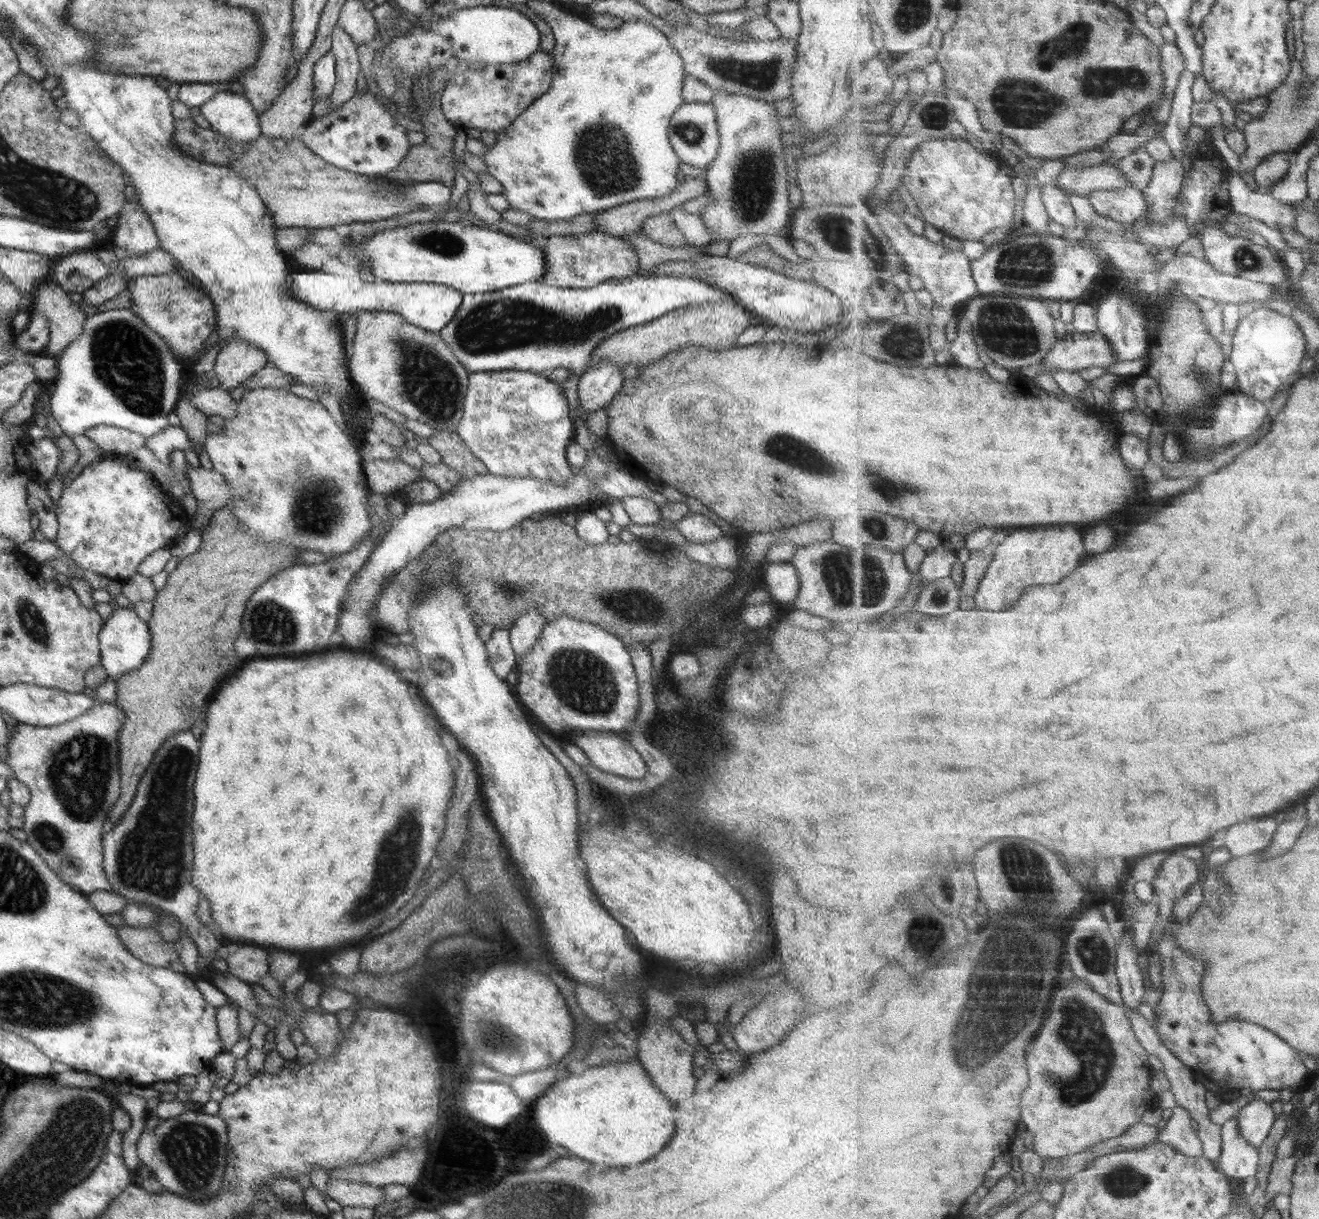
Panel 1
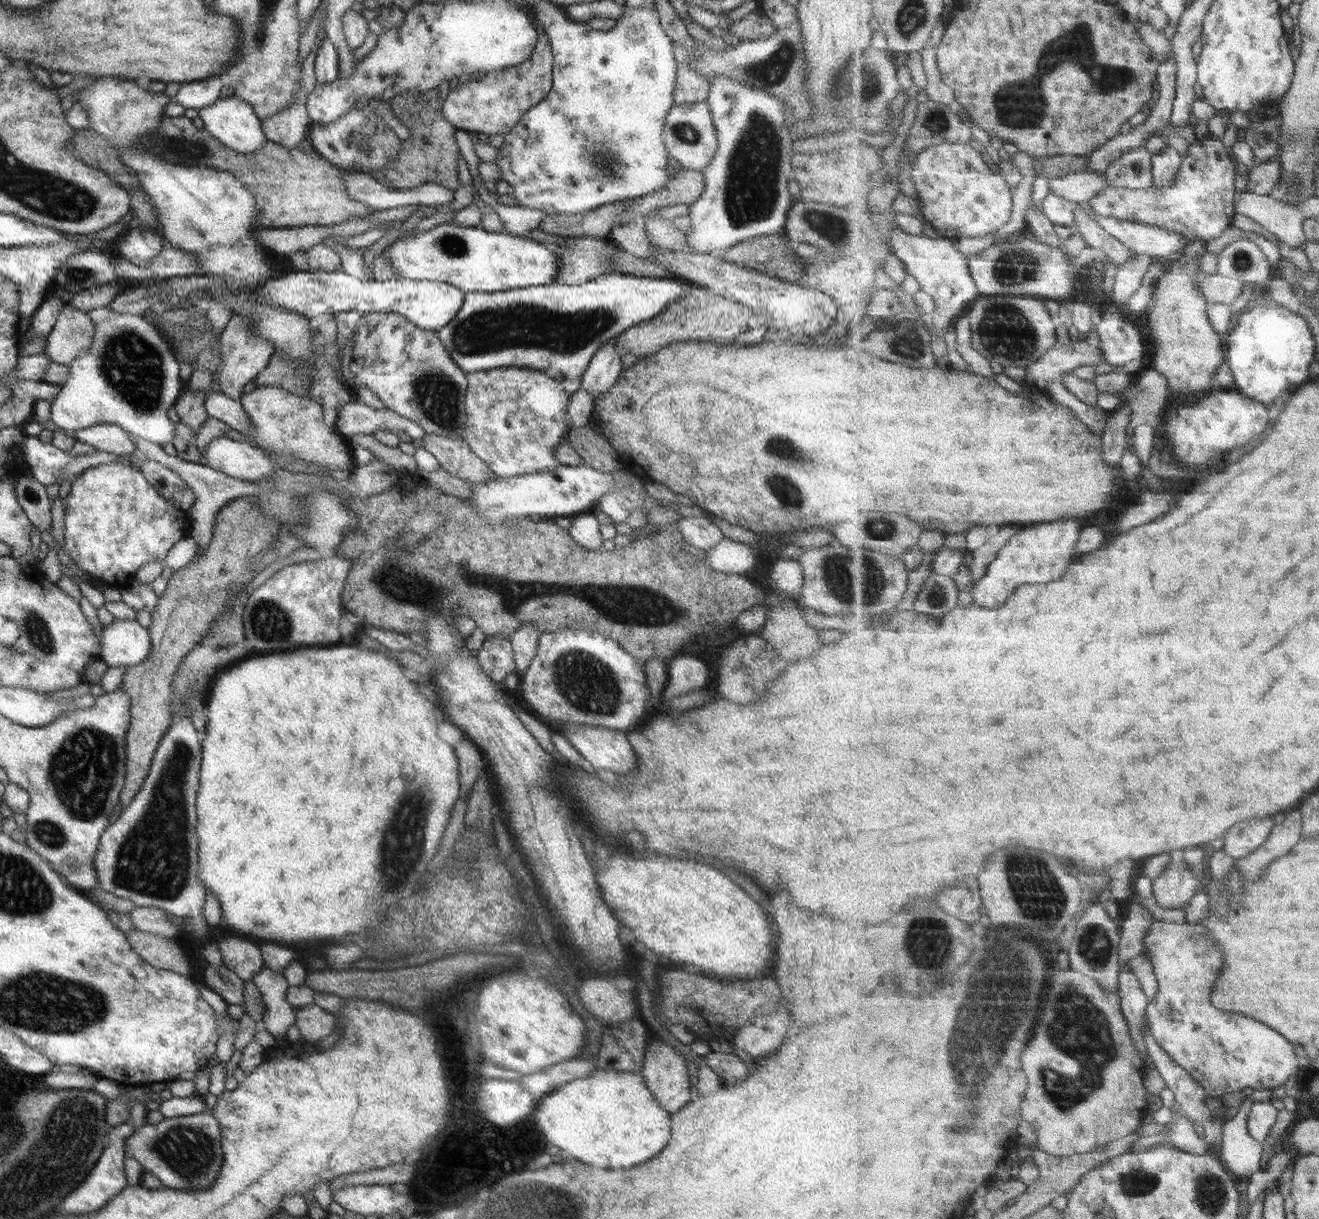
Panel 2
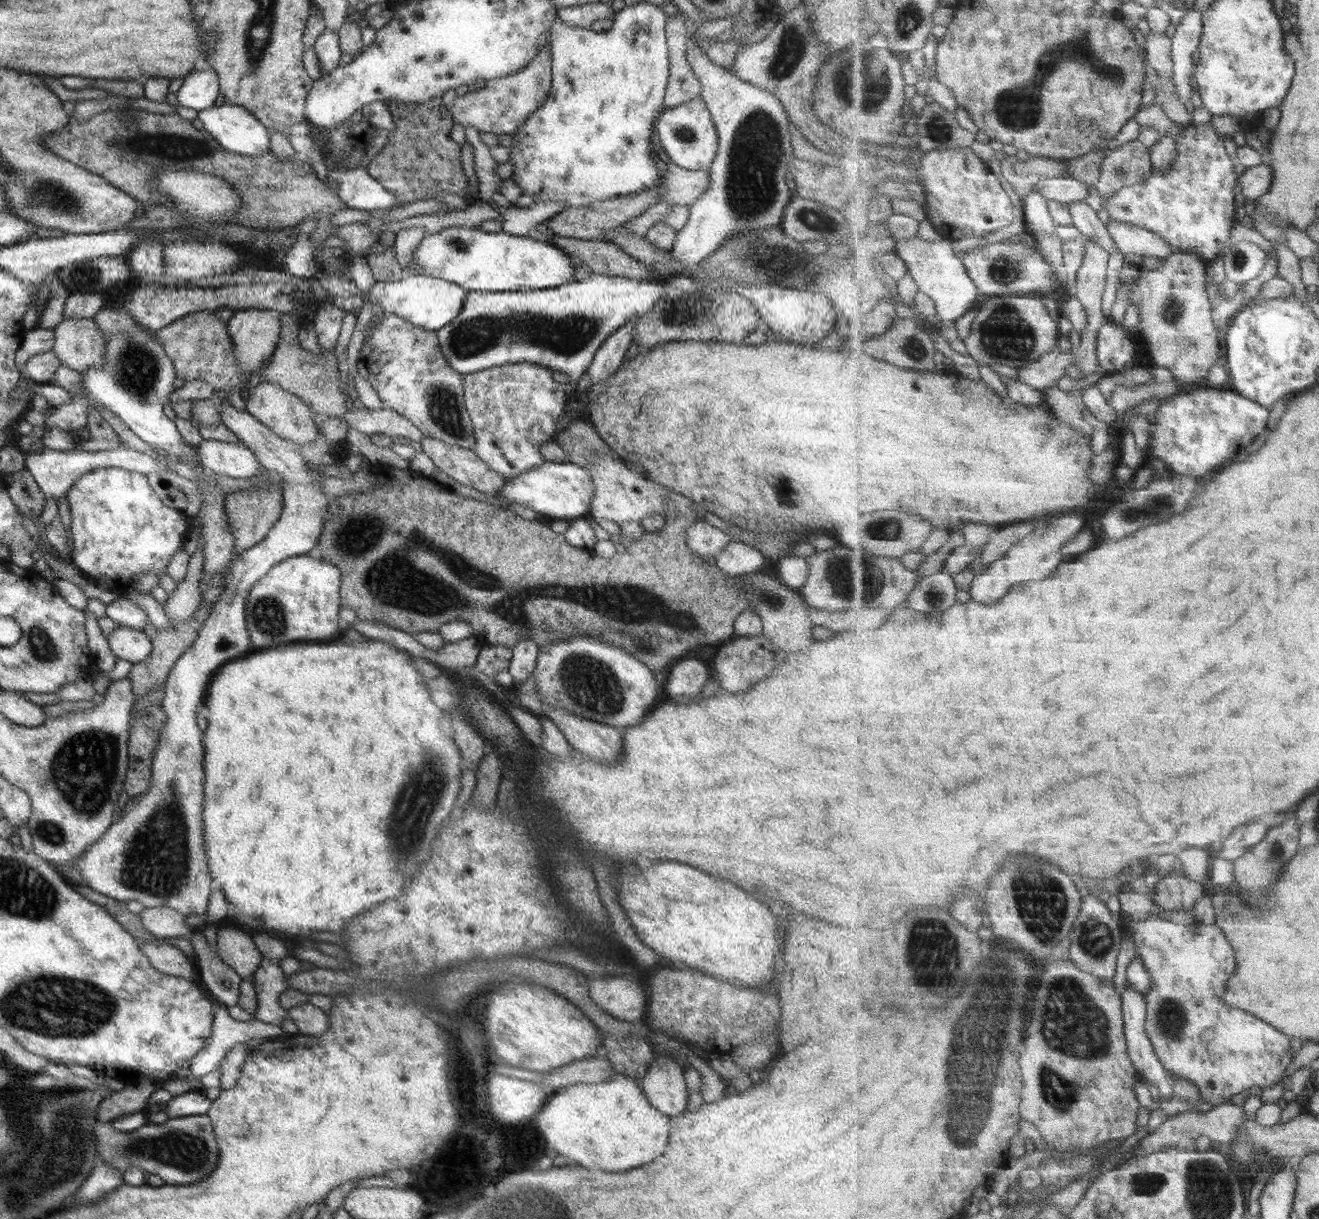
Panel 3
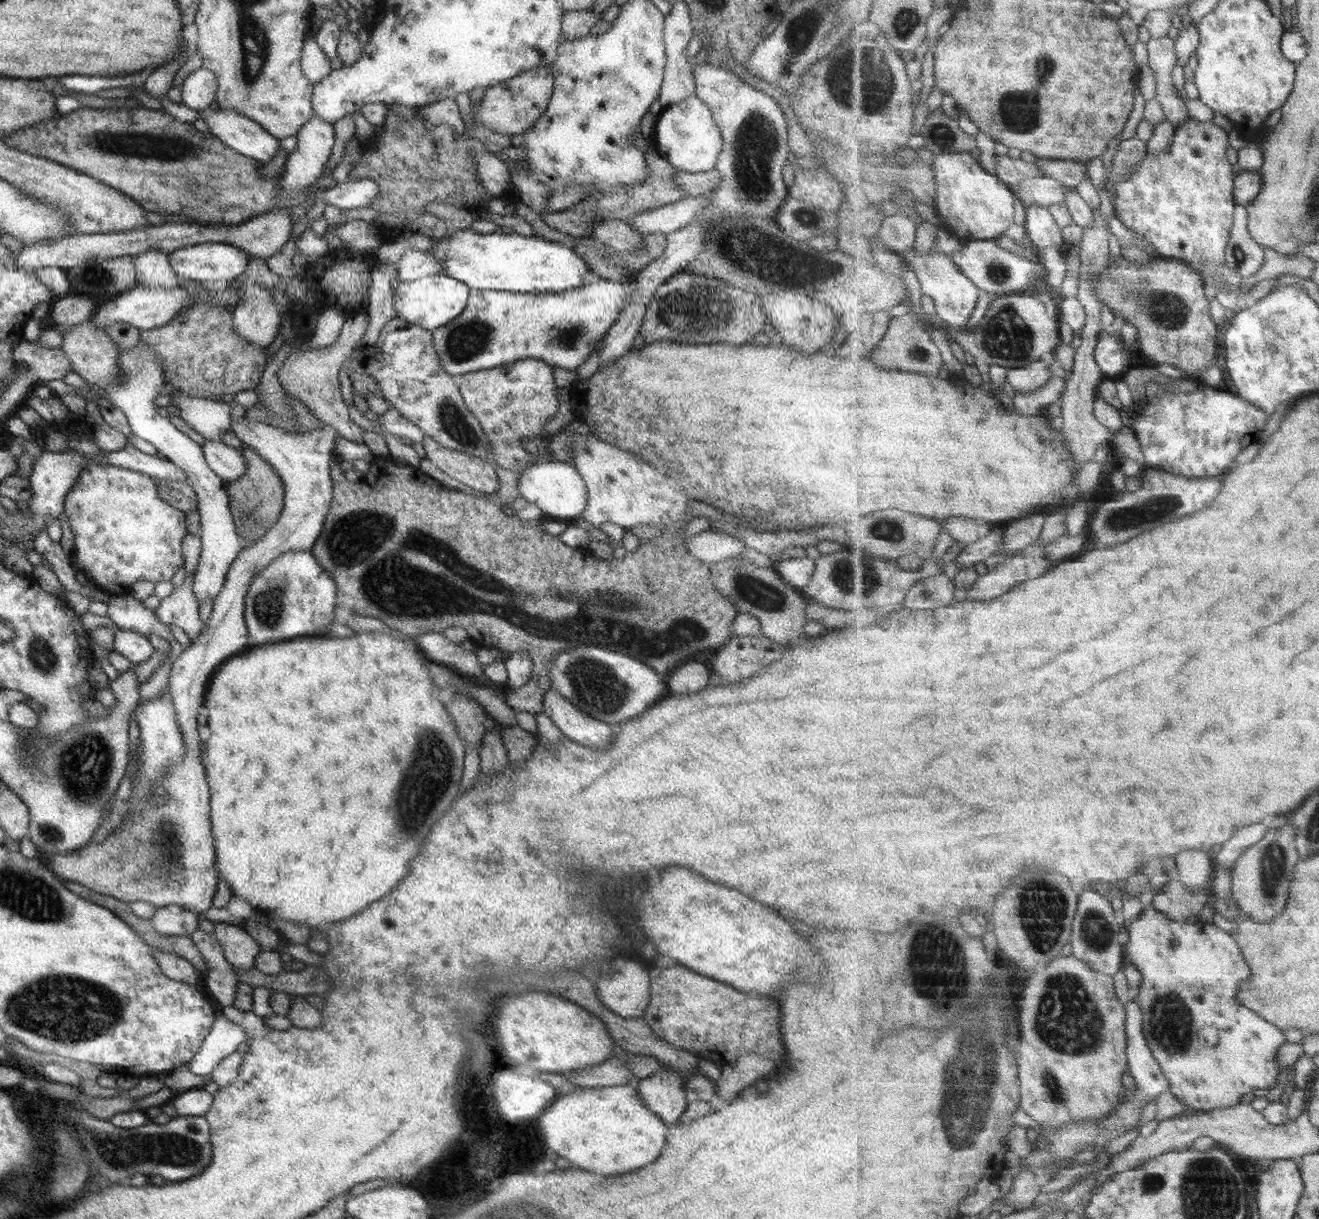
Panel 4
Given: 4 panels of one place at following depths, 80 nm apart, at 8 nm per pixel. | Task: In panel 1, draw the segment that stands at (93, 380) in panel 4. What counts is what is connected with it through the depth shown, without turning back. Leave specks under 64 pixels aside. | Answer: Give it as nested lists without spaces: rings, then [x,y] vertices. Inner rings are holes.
[[[52,278],[44,280],[32,292],[30,314],[35,313],[48,318],[50,333],[45,352],[54,360],[62,355],[70,342],[77,340],[86,319],[83,311]]]

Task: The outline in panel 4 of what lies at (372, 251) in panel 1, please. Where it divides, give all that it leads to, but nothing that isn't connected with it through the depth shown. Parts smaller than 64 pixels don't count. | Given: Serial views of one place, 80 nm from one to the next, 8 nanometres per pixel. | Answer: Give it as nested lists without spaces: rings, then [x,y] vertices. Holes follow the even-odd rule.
[[[467,229],[455,230],[452,237],[443,240],[439,238],[437,245],[427,252],[440,262],[441,275],[450,276],[473,290],[496,290],[519,294],[563,292],[582,286],[582,278],[589,269],[588,264],[572,248],[559,246],[556,242],[545,241],[537,236],[521,236],[499,231],[480,234]]]

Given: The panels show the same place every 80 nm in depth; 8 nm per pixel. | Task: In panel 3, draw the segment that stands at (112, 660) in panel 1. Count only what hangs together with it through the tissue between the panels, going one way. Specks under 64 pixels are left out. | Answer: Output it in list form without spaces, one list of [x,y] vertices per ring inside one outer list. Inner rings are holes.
[[[116,626],[107,636],[109,650],[115,658],[143,664],[152,649],[150,638],[143,631]]]

